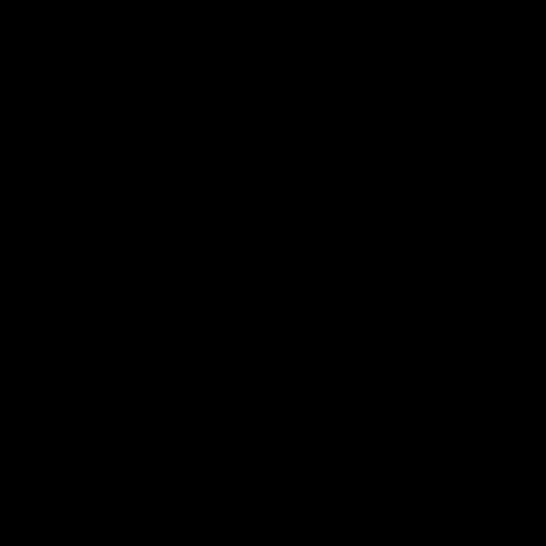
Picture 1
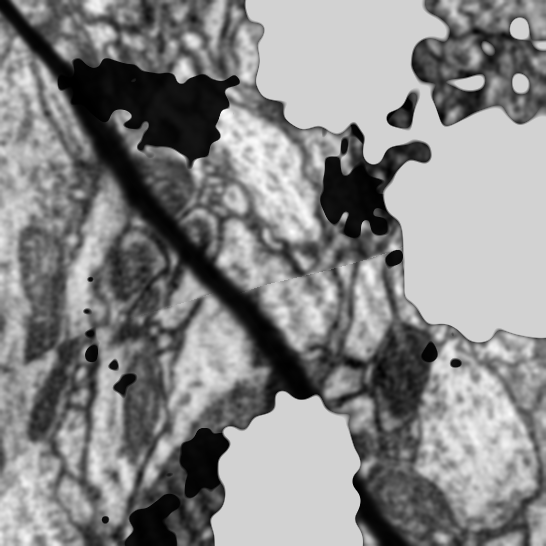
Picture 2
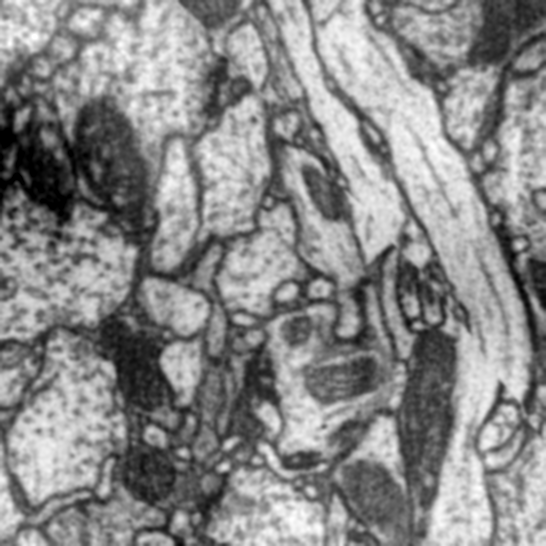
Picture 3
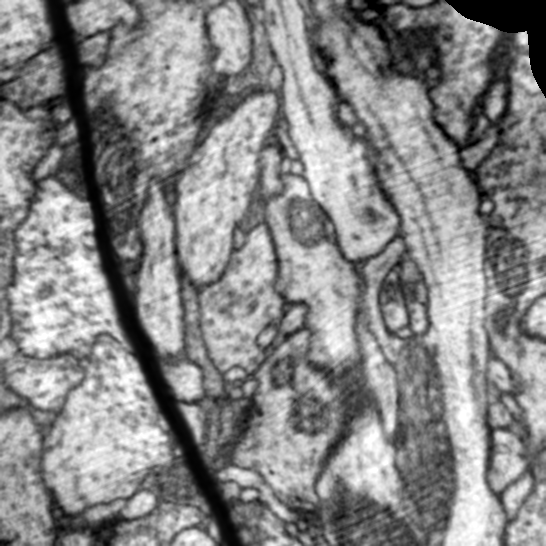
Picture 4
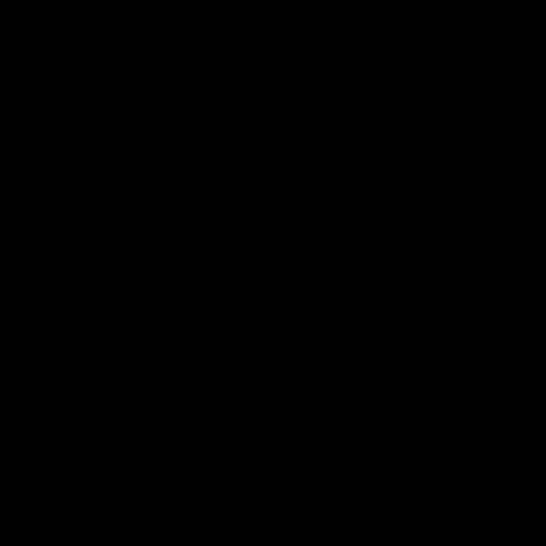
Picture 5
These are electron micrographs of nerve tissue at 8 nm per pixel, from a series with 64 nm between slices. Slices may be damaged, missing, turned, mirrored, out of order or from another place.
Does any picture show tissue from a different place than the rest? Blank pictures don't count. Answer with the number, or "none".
none

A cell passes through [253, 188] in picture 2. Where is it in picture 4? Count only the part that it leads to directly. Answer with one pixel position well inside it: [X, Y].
[217, 188]

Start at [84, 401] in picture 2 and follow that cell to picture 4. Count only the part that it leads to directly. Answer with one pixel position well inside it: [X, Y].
[497, 415]

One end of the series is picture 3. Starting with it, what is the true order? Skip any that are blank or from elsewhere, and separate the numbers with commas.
3, 4, 2

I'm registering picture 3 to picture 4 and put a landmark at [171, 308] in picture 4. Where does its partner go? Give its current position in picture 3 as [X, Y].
[189, 248]

